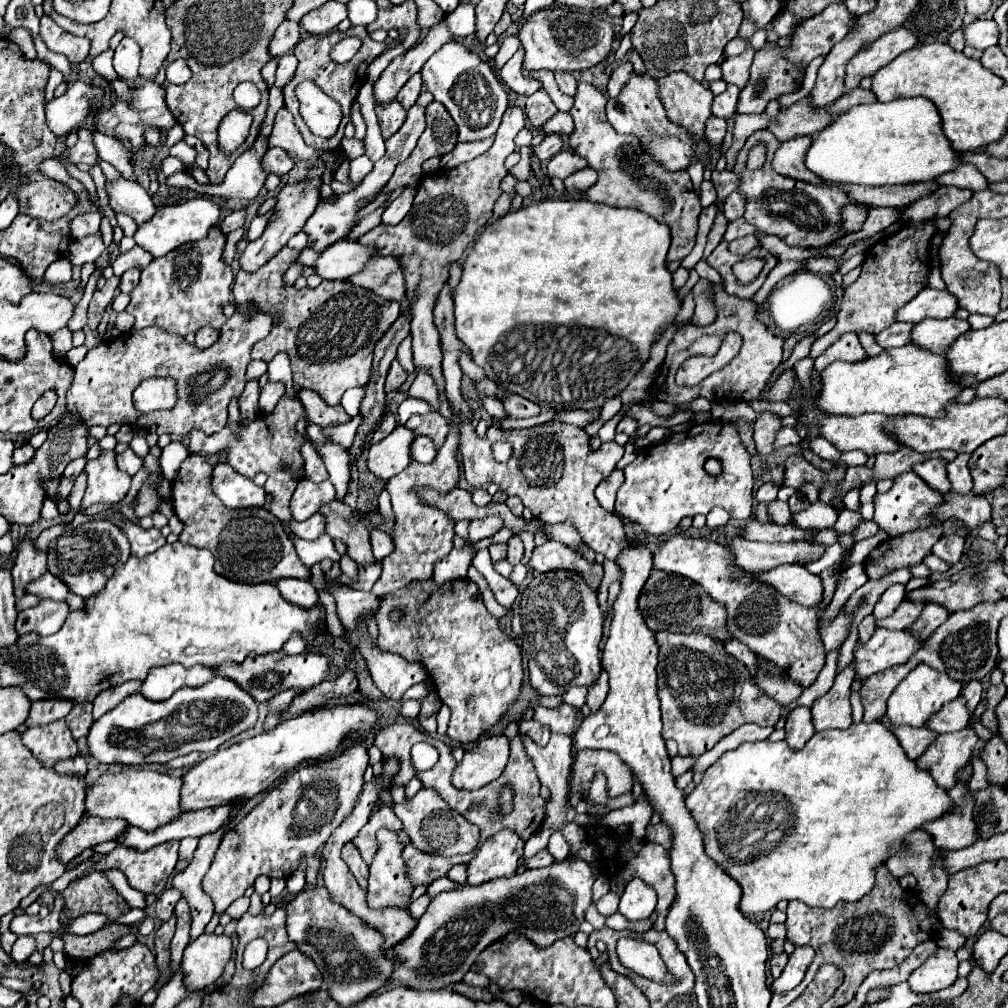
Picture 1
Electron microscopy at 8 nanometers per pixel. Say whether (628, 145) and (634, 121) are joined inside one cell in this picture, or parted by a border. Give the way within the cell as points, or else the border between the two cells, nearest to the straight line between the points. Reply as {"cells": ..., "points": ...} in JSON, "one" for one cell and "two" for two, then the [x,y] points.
{"cells":"two","points":[[608,98],[605,109],[607,119],[618,134],[638,137],[640,148],[645,153],[649,153],[667,171],[688,171]]}

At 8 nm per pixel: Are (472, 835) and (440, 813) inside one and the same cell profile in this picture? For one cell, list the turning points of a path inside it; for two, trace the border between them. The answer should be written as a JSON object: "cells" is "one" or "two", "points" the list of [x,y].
{"cells":"one","points":[[461,822]]}

